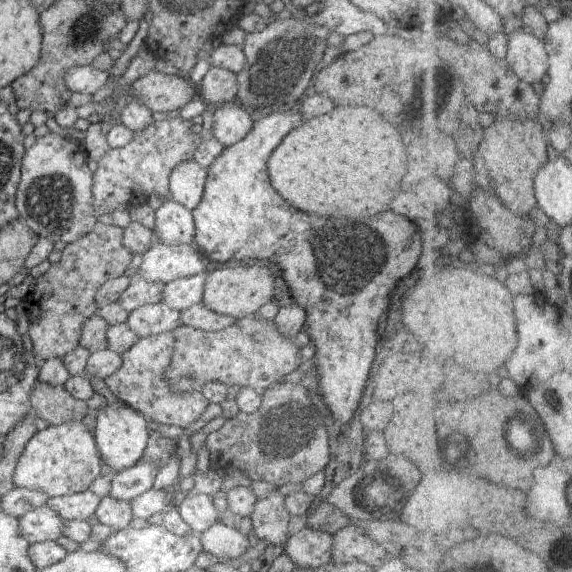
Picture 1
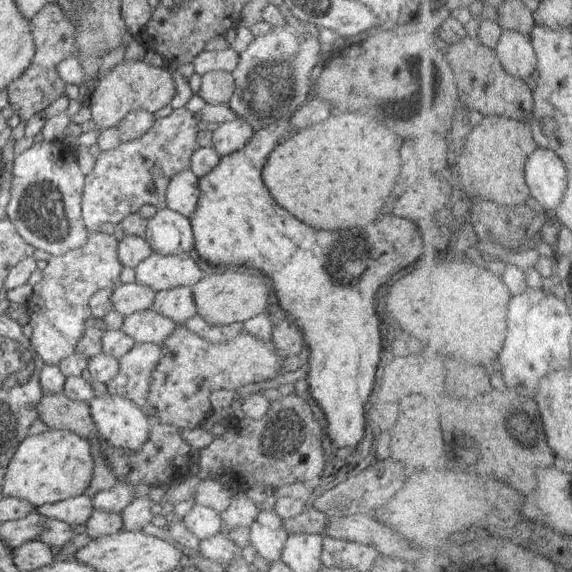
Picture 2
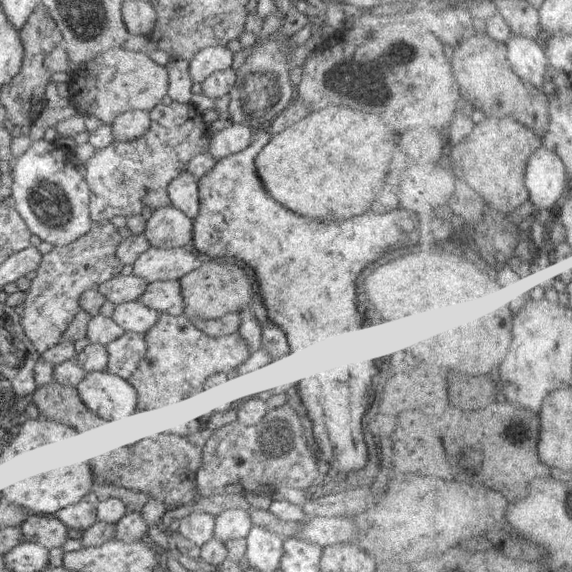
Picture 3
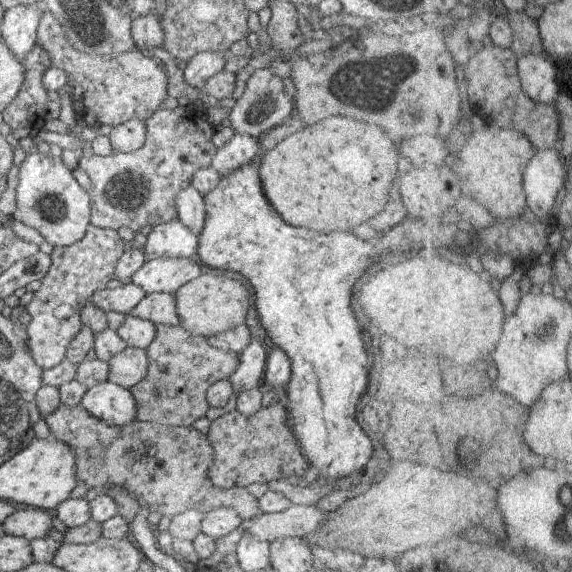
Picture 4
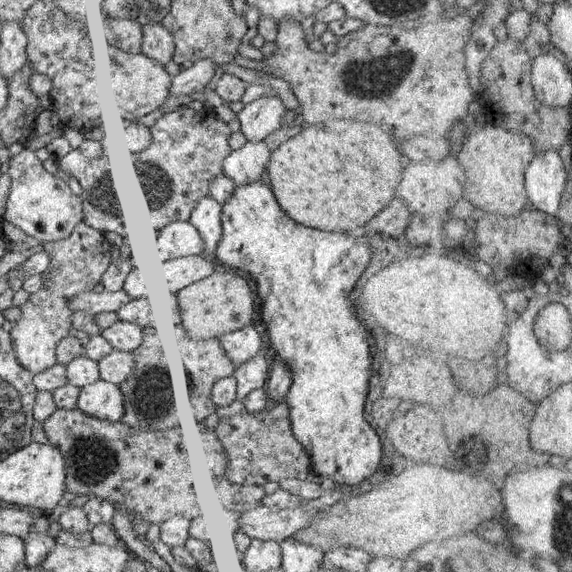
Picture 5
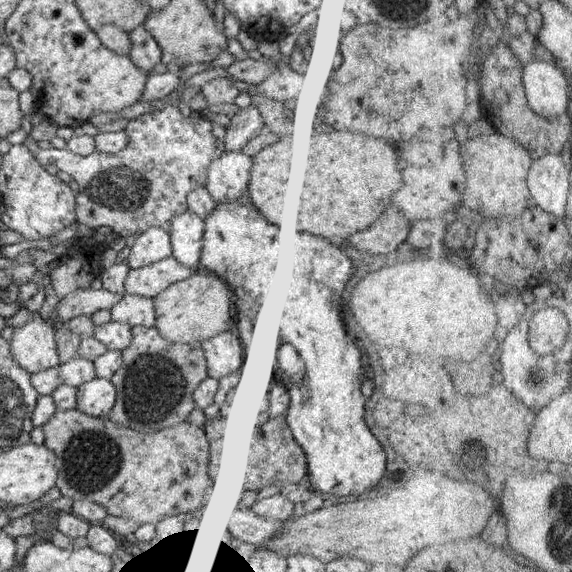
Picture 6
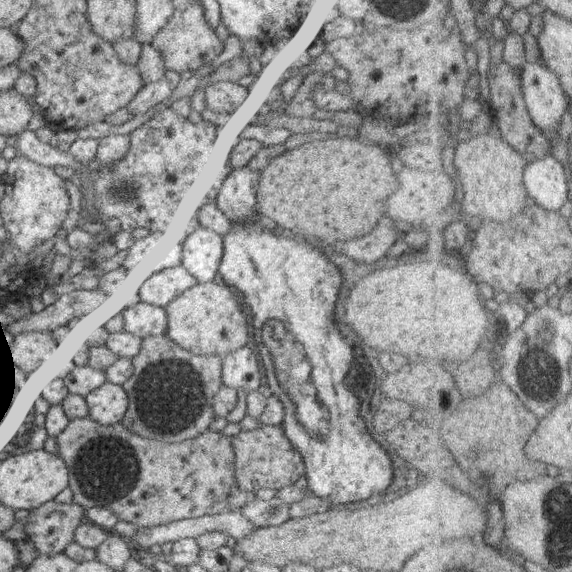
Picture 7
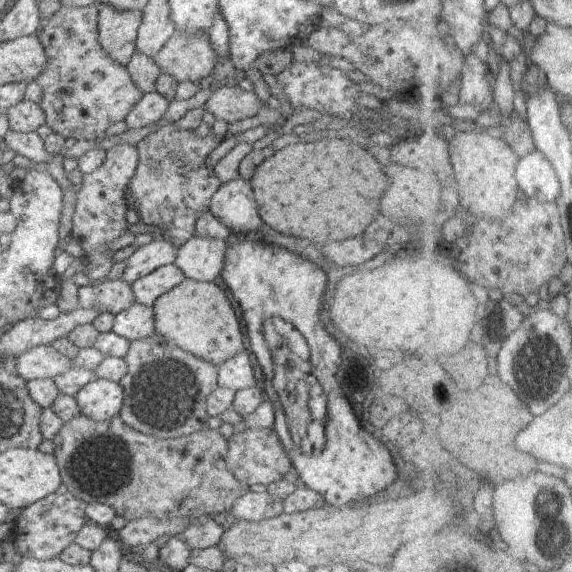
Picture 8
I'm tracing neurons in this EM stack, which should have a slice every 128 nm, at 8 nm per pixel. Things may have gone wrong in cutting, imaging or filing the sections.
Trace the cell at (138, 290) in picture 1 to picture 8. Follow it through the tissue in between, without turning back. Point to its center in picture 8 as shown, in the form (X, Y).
(35, 332)

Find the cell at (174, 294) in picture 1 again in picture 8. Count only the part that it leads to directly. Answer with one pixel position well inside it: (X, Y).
(136, 323)

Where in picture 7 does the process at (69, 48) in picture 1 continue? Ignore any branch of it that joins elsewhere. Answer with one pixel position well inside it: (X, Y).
(10, 112)

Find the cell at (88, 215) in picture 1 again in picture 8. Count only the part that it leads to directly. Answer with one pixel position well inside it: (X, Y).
(15, 282)

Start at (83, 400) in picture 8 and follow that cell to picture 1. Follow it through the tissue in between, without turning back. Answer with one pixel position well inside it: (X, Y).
(122, 436)

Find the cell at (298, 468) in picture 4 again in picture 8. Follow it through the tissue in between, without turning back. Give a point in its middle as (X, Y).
(256, 457)

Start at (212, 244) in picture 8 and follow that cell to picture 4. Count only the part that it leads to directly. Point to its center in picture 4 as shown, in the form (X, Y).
(191, 207)

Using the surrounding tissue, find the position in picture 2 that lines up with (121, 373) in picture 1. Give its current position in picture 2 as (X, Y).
(123, 375)

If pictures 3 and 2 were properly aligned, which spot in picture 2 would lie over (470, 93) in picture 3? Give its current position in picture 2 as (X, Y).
(467, 96)

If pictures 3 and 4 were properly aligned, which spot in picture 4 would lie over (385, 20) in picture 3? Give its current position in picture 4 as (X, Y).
(391, 33)

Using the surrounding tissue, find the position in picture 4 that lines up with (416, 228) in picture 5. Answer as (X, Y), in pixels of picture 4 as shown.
(409, 230)

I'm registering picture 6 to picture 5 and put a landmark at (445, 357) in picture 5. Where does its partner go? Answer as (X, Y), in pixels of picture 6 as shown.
(442, 361)

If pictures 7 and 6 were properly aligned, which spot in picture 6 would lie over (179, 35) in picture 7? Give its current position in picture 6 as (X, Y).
(175, 36)

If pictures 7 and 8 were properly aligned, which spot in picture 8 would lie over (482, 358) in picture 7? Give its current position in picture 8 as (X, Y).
(478, 355)

